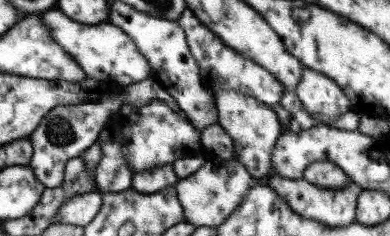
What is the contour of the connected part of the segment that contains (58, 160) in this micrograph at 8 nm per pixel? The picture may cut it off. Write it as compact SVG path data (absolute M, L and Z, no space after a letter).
M151 78L145 79L142 82L129 85L122 88L122 91L117 95L103 95L98 98L99 102L87 102L87 104L73 104L73 106L57 106L53 110L47 112L46 116L39 122L33 132L30 132L28 139L32 146L32 157L29 161L28 167L33 171L33 175L37 178L37 181L41 182L46 188L57 188L61 182L63 182L63 171L65 163L75 156L79 156L86 148L89 148L98 137L99 131L103 126L108 125L109 119L116 113L121 113L122 107L139 107L149 104L151 99L160 99L173 110L178 116L181 115L186 119L179 111L174 99L167 91L161 89Z

